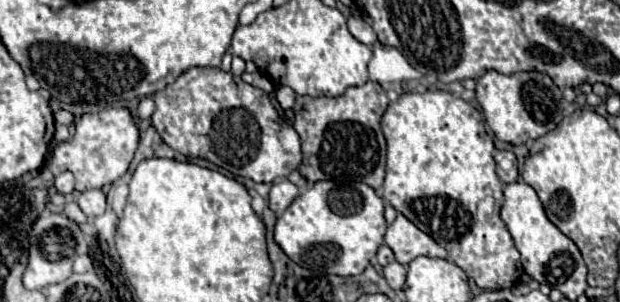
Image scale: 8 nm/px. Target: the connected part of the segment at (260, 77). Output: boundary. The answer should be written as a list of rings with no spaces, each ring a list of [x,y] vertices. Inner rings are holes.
[[[243,73],[241,75],[241,79],[245,81],[245,83],[249,83],[249,85],[253,85],[253,87],[257,87],[257,89],[263,89],[263,91],[267,91],[269,89],[269,79],[263,75],[263,73]]]

